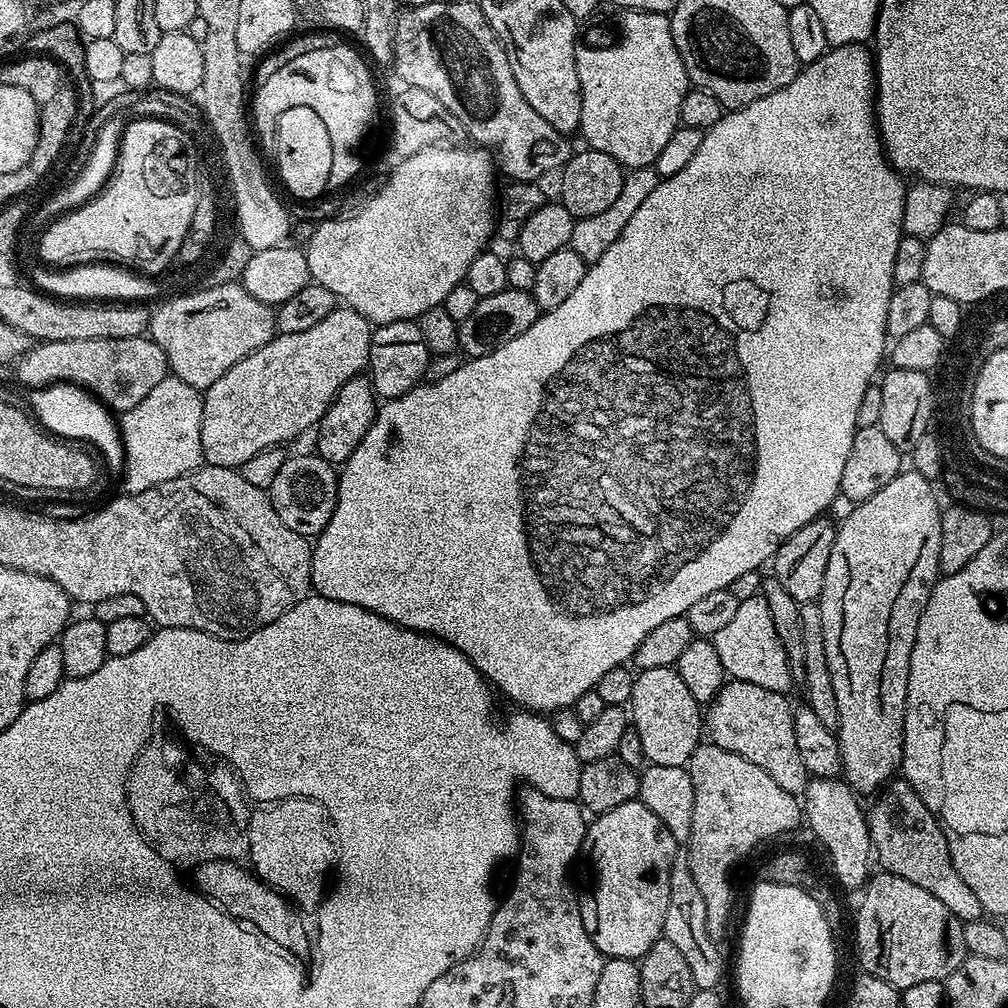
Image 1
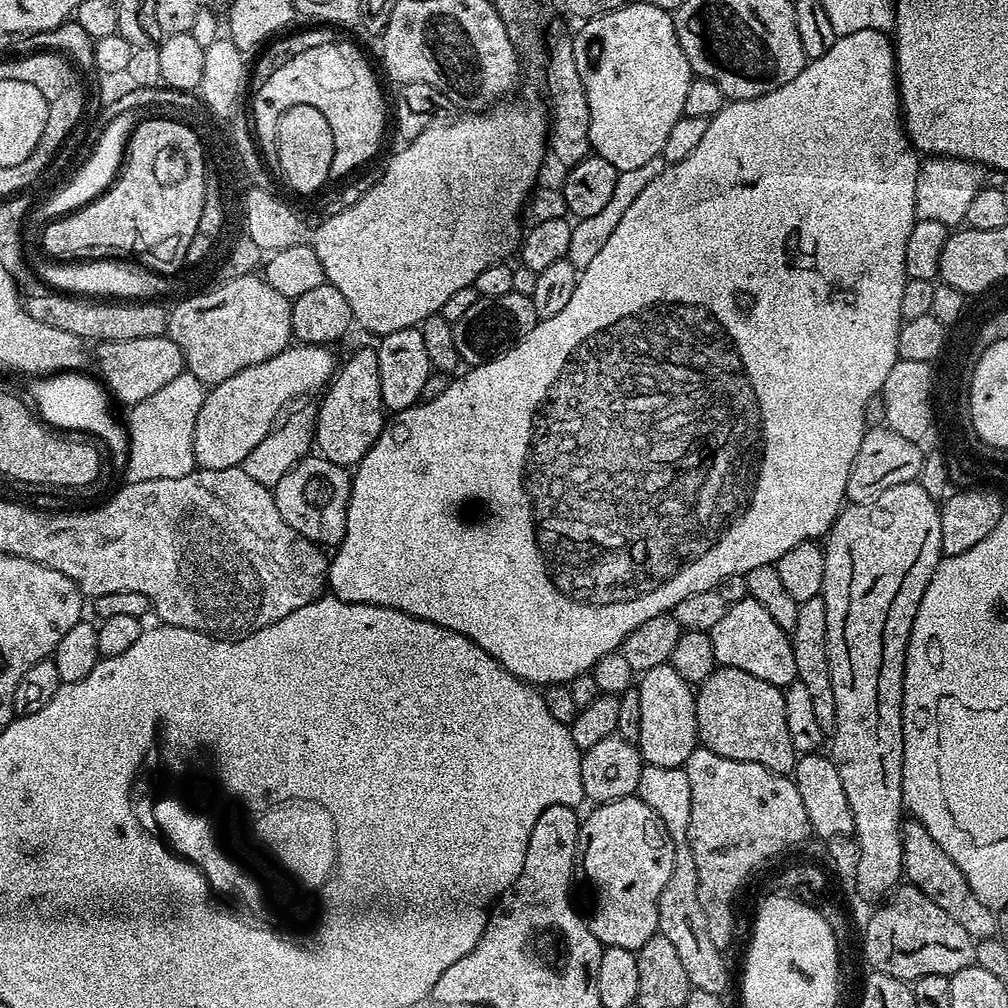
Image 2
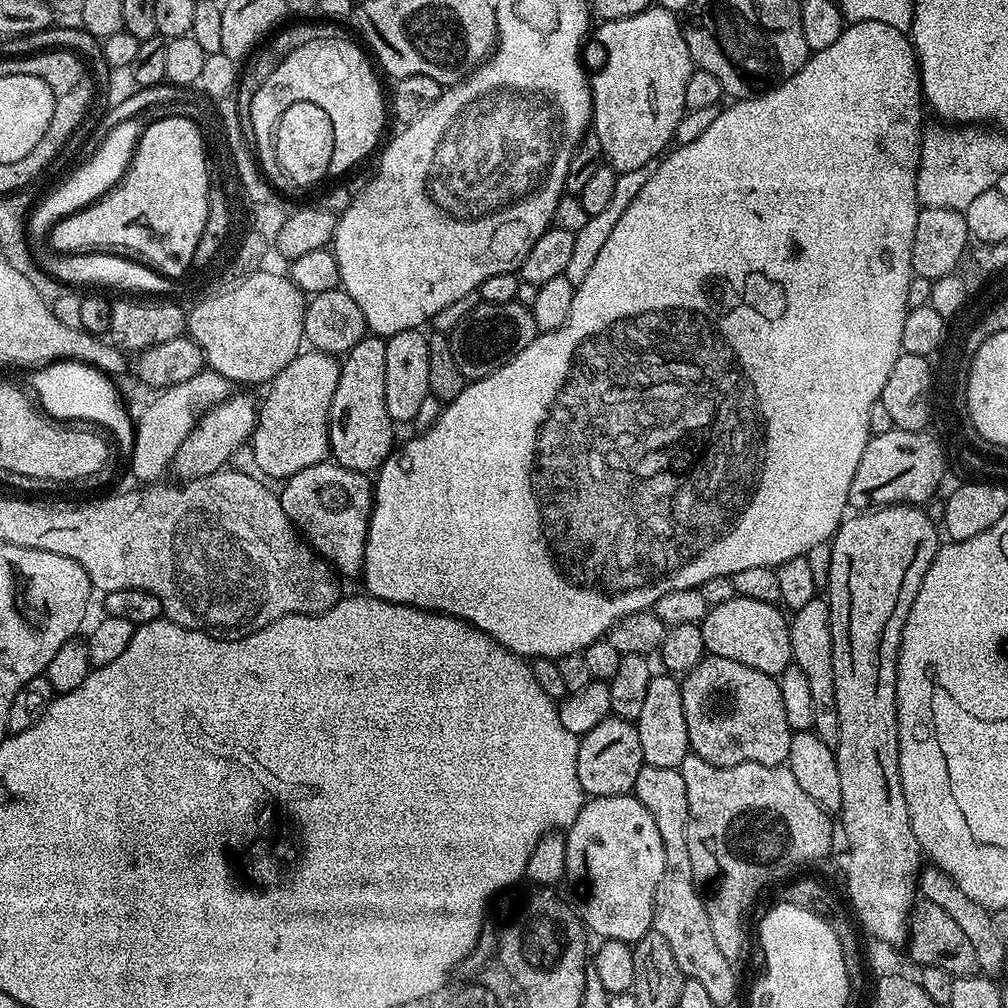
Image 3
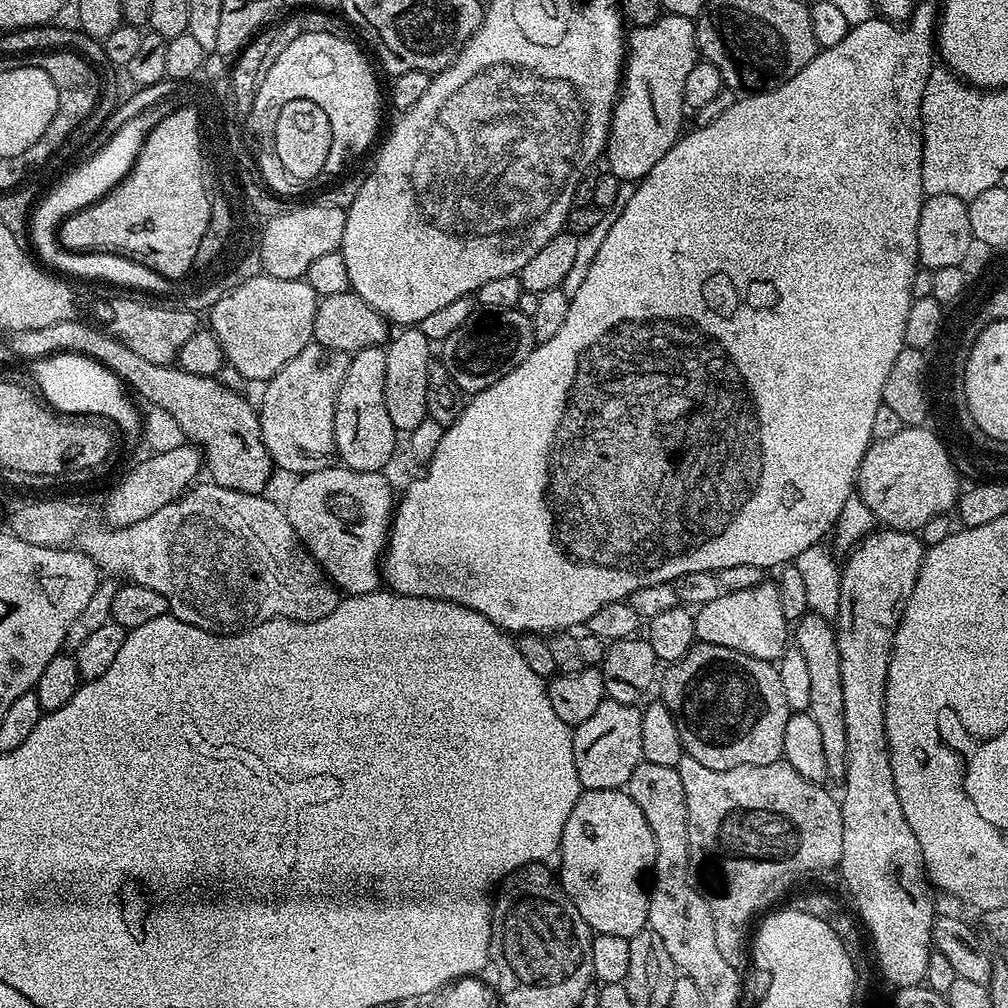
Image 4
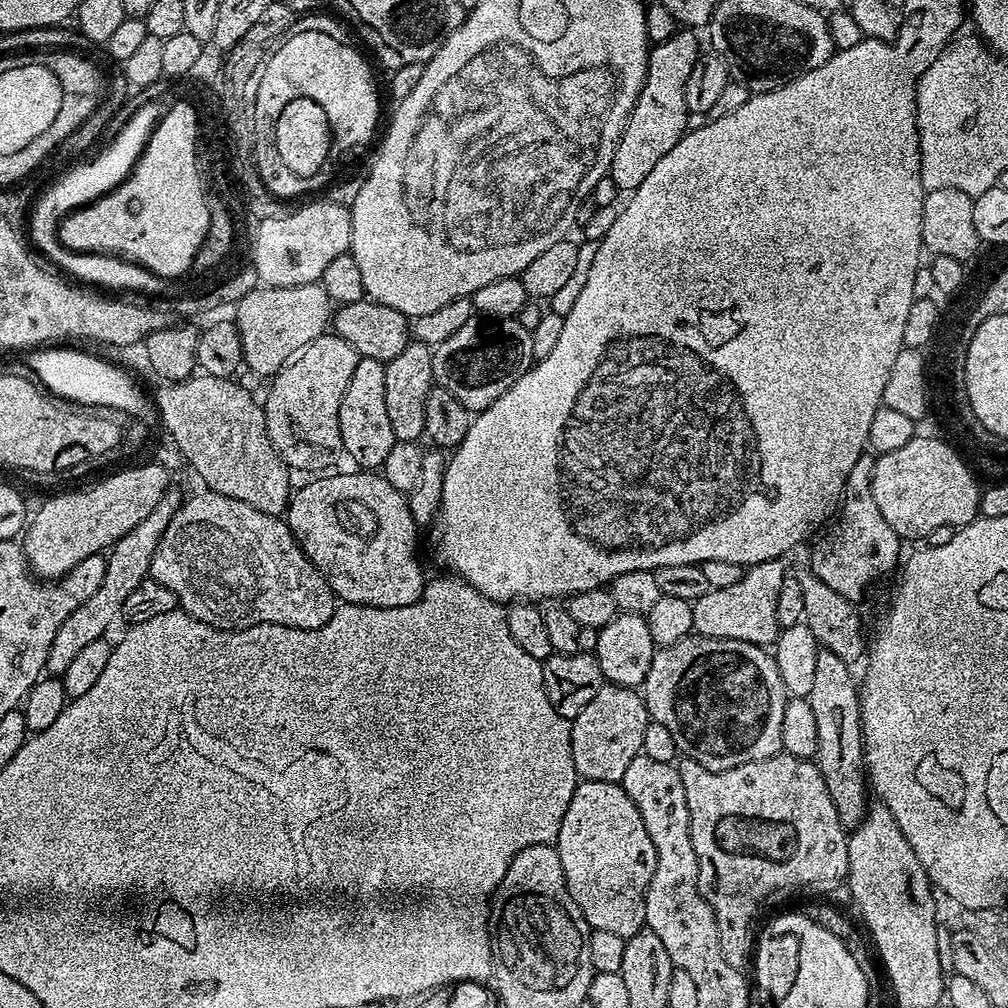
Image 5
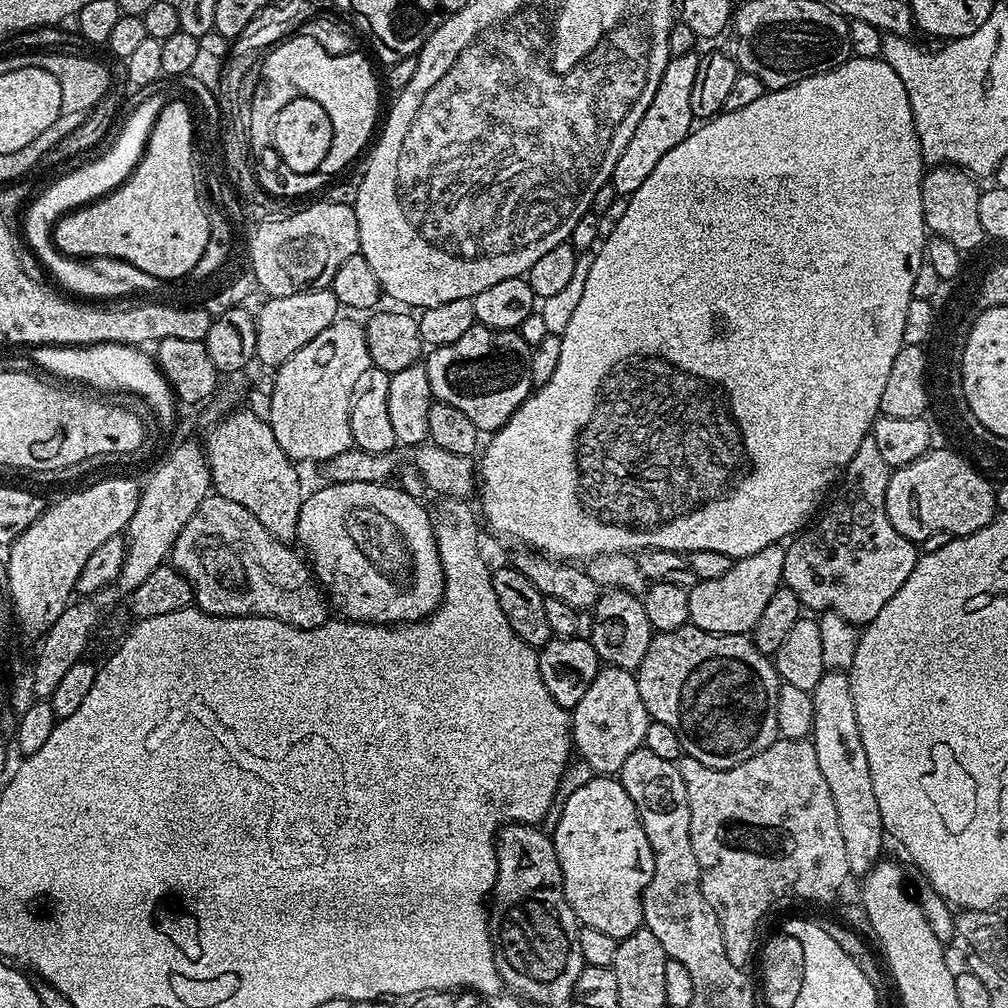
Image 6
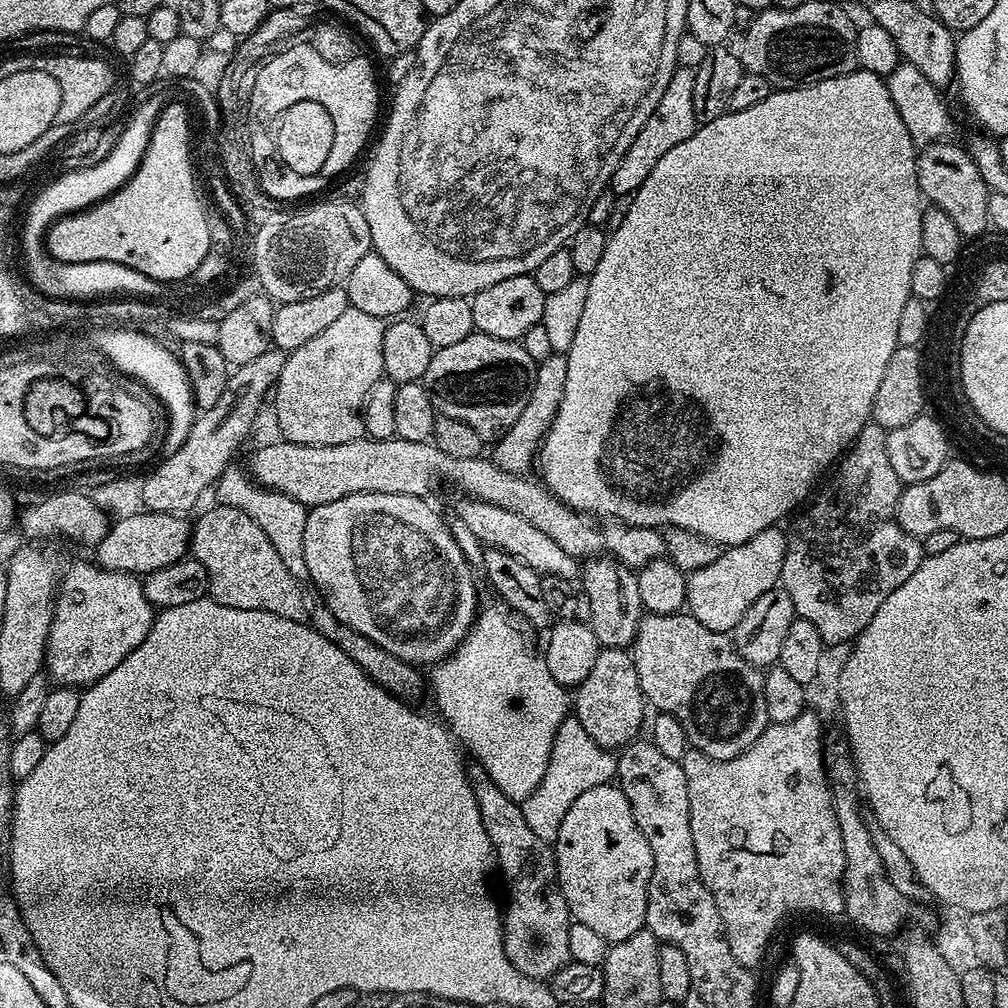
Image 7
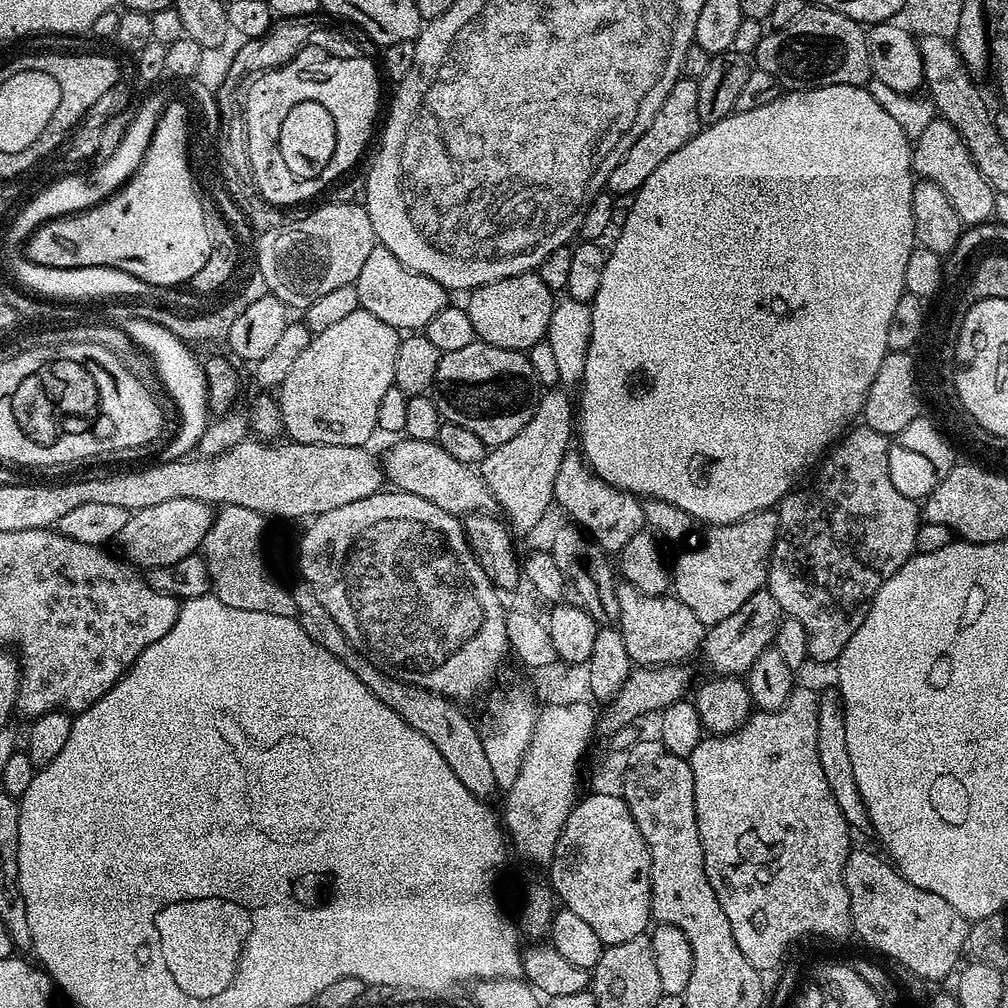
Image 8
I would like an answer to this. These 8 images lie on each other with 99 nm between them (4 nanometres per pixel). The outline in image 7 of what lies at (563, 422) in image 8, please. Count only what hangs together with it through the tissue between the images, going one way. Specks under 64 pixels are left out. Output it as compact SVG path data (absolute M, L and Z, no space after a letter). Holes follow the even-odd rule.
M554 354L550 358L539 361L536 365L536 377L534 386L530 394L530 402L526 402L526 410L522 410L522 415L518 417L518 422L510 426L510 430L505 436L495 441L496 456L494 463L502 470L518 477L533 471L538 460L540 445L544 442L544 435L554 422L558 414L558 406L562 402L562 390L566 388L566 366L568 365L567 355Z

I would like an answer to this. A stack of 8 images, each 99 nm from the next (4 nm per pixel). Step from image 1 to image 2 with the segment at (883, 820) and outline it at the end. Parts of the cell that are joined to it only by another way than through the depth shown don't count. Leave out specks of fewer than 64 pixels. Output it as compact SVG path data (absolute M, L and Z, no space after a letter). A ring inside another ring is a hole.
M911 818L905 819L900 830L900 841L903 879L911 887L922 890L930 902L942 906L942 910L946 910L946 914L950 914L950 918L954 918L954 922L958 922L958 926L962 926L962 930L966 930L973 940L993 939L996 936L996 912L988 908L986 902L974 894L974 890L970 890L970 882L966 882L962 870L958 870L958 866L954 866L952 859L946 855L946 850L942 850L942 846L926 834L926 826Z

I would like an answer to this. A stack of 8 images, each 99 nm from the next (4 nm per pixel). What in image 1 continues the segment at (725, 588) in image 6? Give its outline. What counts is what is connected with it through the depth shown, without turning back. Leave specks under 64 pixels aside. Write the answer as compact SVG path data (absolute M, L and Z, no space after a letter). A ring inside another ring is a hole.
M763 594L740 602L731 622L718 634L710 637L714 650L718 650L718 659L722 662L725 673L731 679L742 682L754 682L754 686L763 686L766 690L787 693L794 684L792 671L782 646L782 638L774 630L770 615L770 606L766 606Z

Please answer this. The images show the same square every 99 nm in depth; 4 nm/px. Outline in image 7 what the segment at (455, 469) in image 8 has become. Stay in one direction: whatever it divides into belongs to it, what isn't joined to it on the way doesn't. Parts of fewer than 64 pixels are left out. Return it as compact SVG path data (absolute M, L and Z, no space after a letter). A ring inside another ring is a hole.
M460 498L456 504L456 516L464 523L465 530L472 532L474 539L481 540L481 545L514 554L514 558L526 562L526 566L530 566L541 576L557 576L563 580L575 581L581 575L582 568L577 557L566 554L566 550L562 550L562 546L558 546L554 538L537 530L534 522L526 522L526 518L522 518L522 514L514 510L506 510L490 502Z

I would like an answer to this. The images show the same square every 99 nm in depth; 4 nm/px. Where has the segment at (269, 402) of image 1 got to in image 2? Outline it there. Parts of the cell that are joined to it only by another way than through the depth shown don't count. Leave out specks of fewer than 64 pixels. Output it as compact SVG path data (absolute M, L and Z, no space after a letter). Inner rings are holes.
M296 342L283 348L274 358L240 370L238 374L226 378L226 382L211 385L194 426L194 458L197 465L206 470L241 467L246 454L250 454L262 438L270 435L295 396L319 393L331 381L338 368L338 359L332 351L328 346Z

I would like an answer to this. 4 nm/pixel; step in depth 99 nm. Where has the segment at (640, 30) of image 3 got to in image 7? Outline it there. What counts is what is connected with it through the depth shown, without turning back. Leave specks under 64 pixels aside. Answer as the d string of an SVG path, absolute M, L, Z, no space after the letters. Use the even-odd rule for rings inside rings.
M694 68L676 69L662 98L658 98L658 106L654 106L654 114L650 114L650 118L646 118L646 122L642 126L642 130L638 130L634 142L630 142L630 150L626 150L626 154L622 154L622 162L618 162L618 166L614 170L610 188L615 195L632 195L640 189L642 182L646 182L646 178L650 178L650 170L654 170L655 164L669 150L674 150L674 146L678 146L678 142L686 142L686 138L695 134L698 127L694 118L695 77L696 69Z

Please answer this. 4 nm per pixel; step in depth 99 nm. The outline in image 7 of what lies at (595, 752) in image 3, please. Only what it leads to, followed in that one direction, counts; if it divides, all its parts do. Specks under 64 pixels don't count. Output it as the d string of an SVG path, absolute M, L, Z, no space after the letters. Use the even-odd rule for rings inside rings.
M601 648L598 658L594 658L590 674L586 674L586 678L575 689L574 717L598 746L620 750L641 735L640 727L646 724L644 708L646 701L638 682L638 670L634 670L631 651Z

